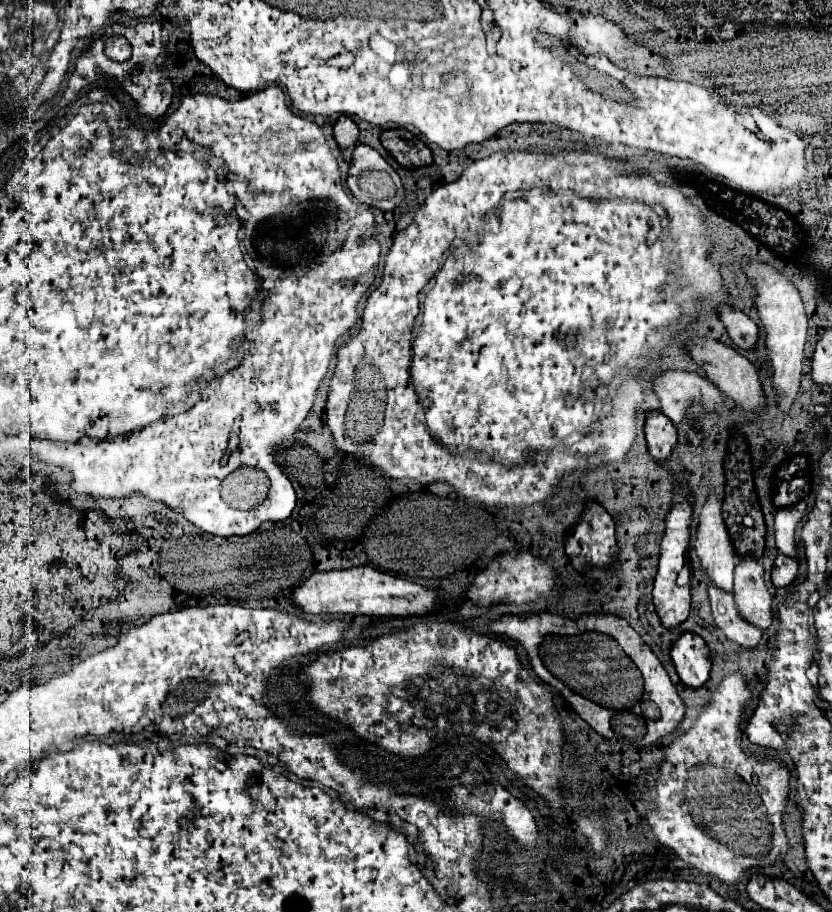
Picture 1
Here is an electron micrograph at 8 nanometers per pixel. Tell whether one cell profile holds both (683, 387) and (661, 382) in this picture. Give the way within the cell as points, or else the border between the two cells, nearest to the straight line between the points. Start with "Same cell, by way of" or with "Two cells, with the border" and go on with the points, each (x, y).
Same cell, by way of (672, 387)

